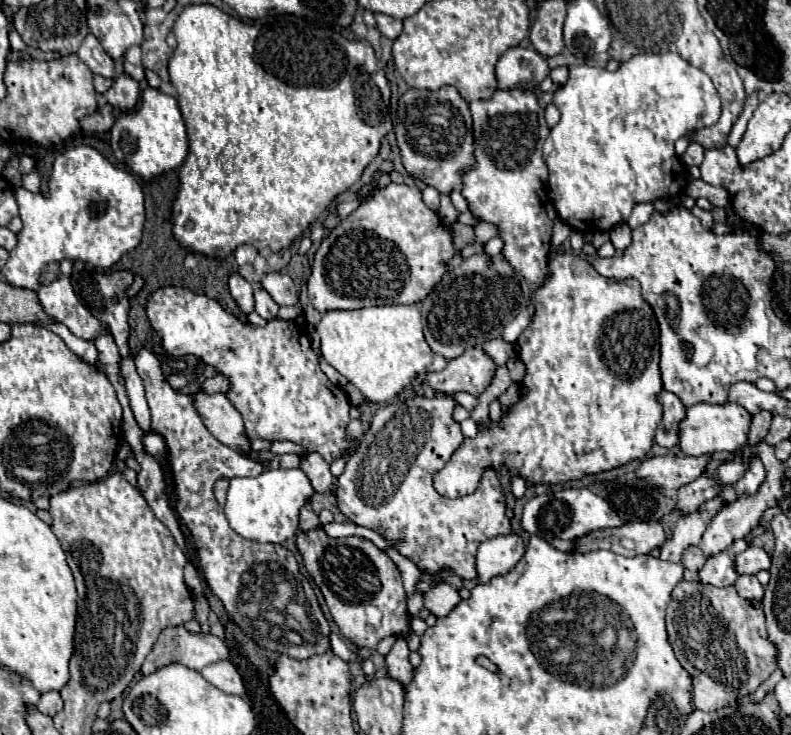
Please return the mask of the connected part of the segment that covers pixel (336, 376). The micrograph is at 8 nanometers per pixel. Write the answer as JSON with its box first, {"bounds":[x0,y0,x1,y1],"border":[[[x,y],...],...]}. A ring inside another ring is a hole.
{"bounds":[319,357,348,389],"border":[[[323,357],[319,359],[319,363],[321,369],[329,378],[329,380],[333,382],[333,384],[338,385],[342,389],[347,385],[348,383],[347,379],[341,374],[339,374],[339,372],[337,372],[330,364],[328,364]]]}

